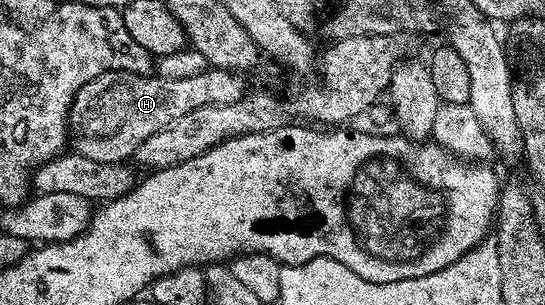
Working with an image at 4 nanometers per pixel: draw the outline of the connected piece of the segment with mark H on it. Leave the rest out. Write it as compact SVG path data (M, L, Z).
M206 68L194 76L182 76L182 80L170 80L147 74L131 74L121 70L108 70L102 76L94 76L90 84L82 84L74 96L68 109L68 137L73 151L82 156L90 156L90 160L103 162L124 162L135 155L136 149L158 132L158 128L166 128L170 120L178 120L178 116L186 116L186 112L194 112L194 108L206 108L218 104L234 104L234 100L242 100L246 86L239 73L231 70Z

